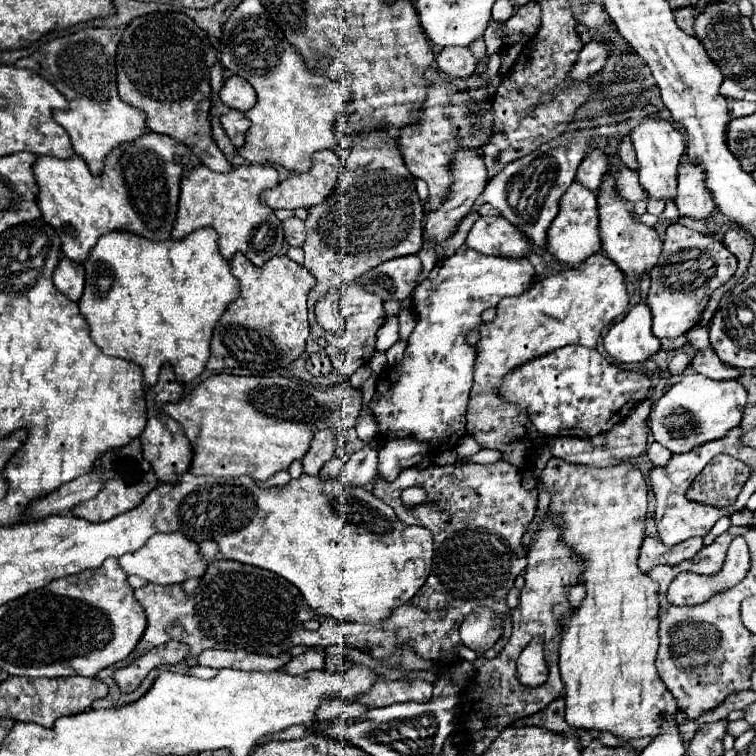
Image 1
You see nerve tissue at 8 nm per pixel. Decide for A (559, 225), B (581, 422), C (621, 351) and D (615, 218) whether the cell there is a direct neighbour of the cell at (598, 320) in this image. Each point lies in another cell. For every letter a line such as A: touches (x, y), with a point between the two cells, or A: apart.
A: touches (582, 260)
B: touches (523, 363)
C: touches (621, 315)
D: touches (615, 264)

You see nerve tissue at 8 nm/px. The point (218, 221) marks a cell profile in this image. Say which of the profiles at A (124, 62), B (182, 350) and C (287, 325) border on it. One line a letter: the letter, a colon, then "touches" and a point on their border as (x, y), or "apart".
A: touches (213, 169)
B: touches (217, 241)
C: touches (249, 259)

